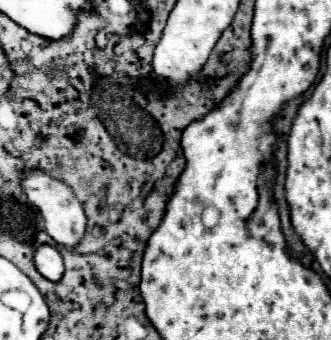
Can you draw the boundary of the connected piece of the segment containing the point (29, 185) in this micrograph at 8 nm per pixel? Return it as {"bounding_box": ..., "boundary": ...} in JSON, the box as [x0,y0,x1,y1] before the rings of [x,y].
{"bounding_box":[22,171,86,249],"boundary":[[[44,171],[24,173],[22,187],[24,187],[24,193],[28,195],[28,201],[40,209],[40,213],[42,213],[42,217],[46,221],[46,233],[56,243],[60,243],[60,245],[64,245],[68,249],[74,249],[82,241],[82,237],[86,233],[86,215],[84,215],[84,209],[80,205],[80,201],[74,197],[72,189],[66,183],[46,175]]]}

